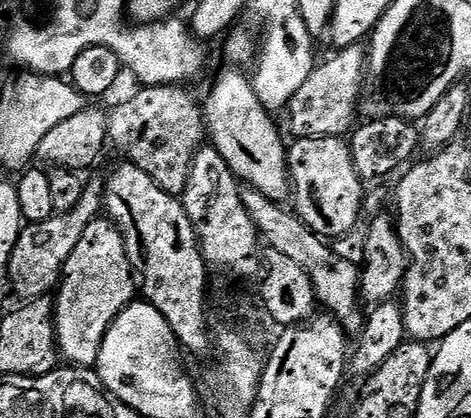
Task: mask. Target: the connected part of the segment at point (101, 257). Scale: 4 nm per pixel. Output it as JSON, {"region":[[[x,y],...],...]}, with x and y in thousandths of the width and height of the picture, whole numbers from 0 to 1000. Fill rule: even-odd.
{"region":[[[236,524],[195,526],[191,541],[174,550],[174,572],[166,589],[157,589],[157,608],[149,608],[140,627],[136,658],[115,708],[125,849],[134,859],[138,852],[146,873],[195,880],[212,852],[229,782],[291,708],[293,660],[285,648],[285,627],[272,615],[261,555]]]}

